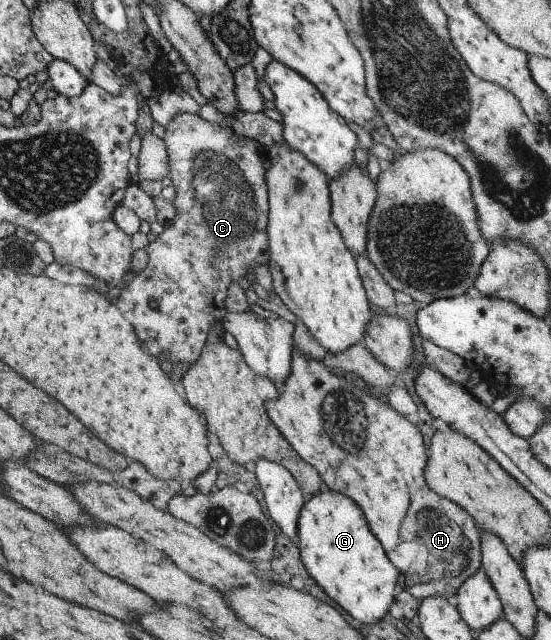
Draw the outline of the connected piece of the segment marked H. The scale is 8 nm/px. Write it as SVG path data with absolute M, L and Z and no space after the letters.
M294 347L291 352L291 365L287 377L278 386L279 395L270 401L265 402L265 411L270 422L278 429L278 432L286 439L286 442L292 449L298 453L304 462L313 466L319 474L324 488L342 493L350 498L352 502L358 505L366 519L370 532L379 540L382 545L386 558L392 563L392 566L398 570L398 588L404 588L416 599L422 599L429 596L444 597L450 601L453 600L458 587L480 568L481 554L479 551L479 528L473 521L473 518L462 510L456 503L438 496L426 486L423 477L423 468L426 466L427 455L424 449L424 442L417 425L406 420L404 416L398 414L388 402L383 402L371 394L367 394L362 388L355 386L348 375L340 371L329 369L322 360L308 359L300 354Z

